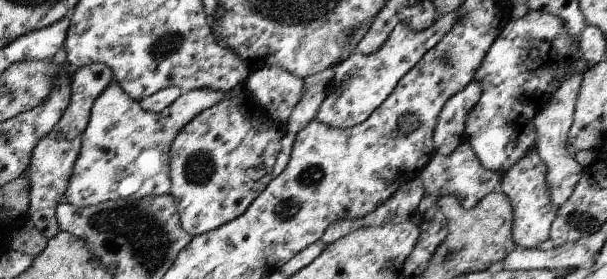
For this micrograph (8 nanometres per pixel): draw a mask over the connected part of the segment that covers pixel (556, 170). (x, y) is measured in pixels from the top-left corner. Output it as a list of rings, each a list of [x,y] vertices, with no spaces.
[[[582,73],[568,76],[557,89],[554,97],[551,97],[551,100],[538,112],[533,121],[534,125],[537,126],[537,152],[547,167],[545,180],[547,181],[550,203],[557,208],[571,197],[582,173],[582,166],[574,160],[574,156],[570,155],[567,150],[568,132],[573,122],[575,103],[582,80]]]

